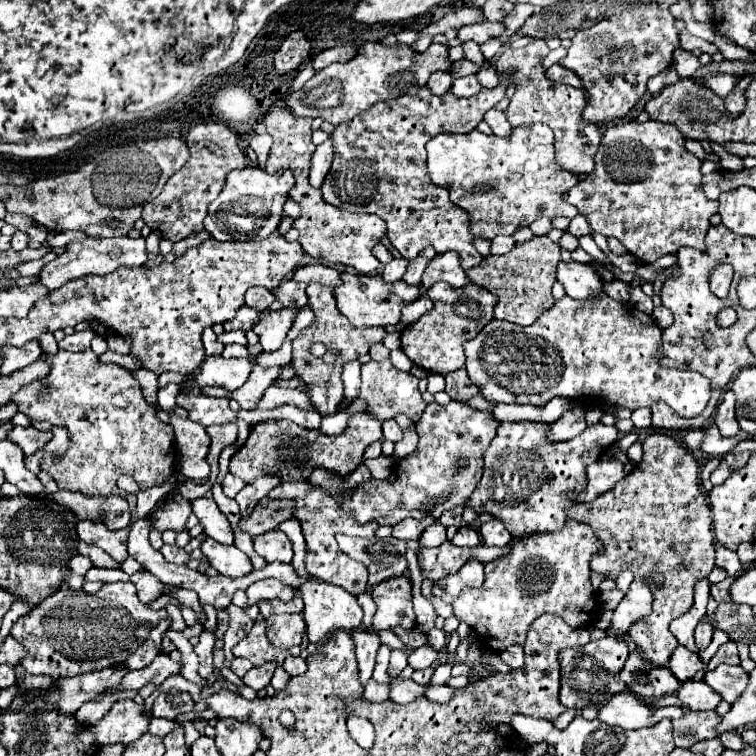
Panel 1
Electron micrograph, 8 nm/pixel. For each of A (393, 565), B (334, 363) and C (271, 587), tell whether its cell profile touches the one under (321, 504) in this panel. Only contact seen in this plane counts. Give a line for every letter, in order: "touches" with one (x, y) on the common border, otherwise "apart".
A: touches (350, 556)
B: apart
C: apart

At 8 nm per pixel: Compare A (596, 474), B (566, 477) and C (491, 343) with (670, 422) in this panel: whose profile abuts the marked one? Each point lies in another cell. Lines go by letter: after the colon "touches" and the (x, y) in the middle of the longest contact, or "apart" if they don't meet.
A: apart
B: apart
C: touches (684, 416)

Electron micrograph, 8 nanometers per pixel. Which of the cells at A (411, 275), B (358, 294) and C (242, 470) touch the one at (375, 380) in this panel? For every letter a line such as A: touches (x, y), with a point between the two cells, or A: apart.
A: apart
B: apart
C: touches (371, 417)

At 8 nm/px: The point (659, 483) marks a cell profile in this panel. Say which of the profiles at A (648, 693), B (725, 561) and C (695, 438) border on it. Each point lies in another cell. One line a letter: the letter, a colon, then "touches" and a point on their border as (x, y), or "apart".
A: touches (647, 661)
B: touches (715, 554)
C: touches (684, 446)

